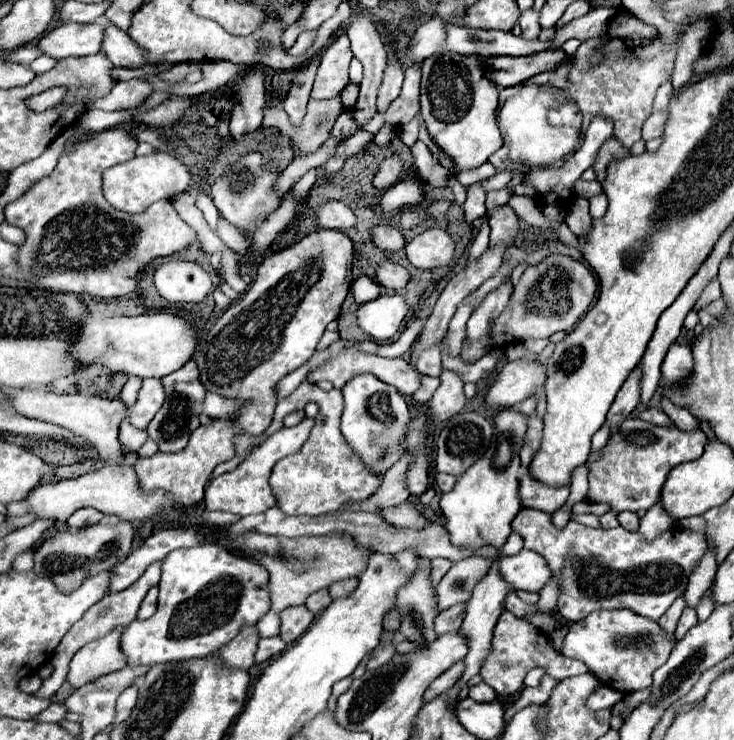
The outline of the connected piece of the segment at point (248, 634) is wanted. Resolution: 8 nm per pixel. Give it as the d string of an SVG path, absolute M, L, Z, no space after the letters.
M243 626L243 630L227 646L223 646L219 654L227 666L249 670L255 662L253 654L257 650L257 642L259 642L257 626Z

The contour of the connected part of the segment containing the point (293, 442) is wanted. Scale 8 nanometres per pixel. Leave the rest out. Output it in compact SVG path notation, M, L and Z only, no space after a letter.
M303 418L297 426L281 428L279 432L269 436L259 448L255 448L235 470L213 478L205 488L205 498L203 498L205 508L207 510L231 512L231 514L237 514L237 516L249 516L249 514L257 514L257 512L263 512L263 510L275 506L275 496L269 488L271 468L277 460L281 460L287 454L295 454L303 446L303 442L309 436L311 426L313 426L313 420Z

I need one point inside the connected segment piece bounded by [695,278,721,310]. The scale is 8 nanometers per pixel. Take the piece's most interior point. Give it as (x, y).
(713, 291)

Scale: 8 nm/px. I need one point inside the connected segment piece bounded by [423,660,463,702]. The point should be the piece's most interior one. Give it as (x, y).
(447, 679)

